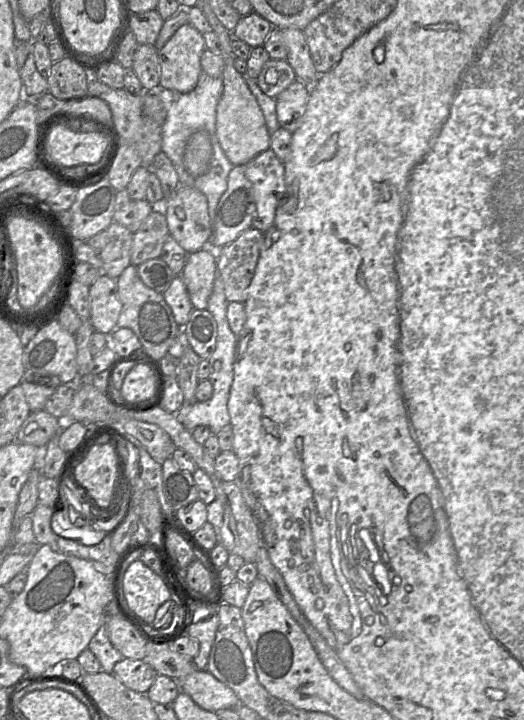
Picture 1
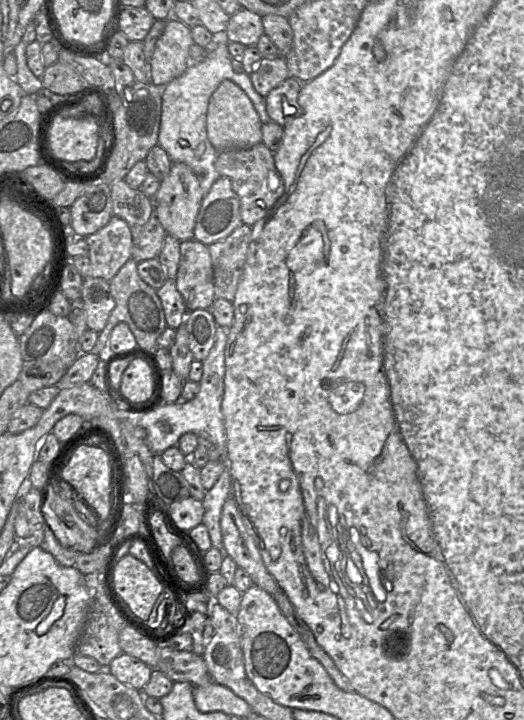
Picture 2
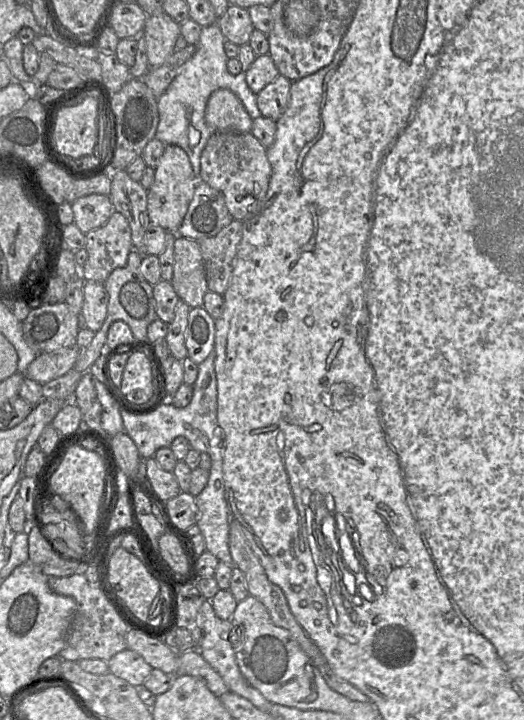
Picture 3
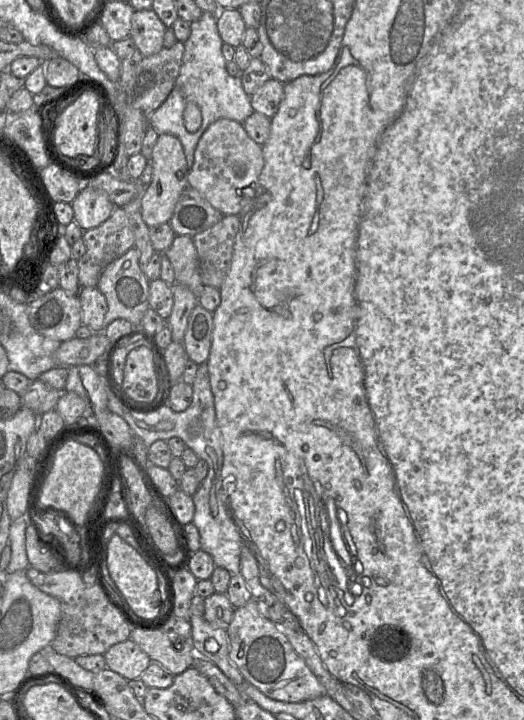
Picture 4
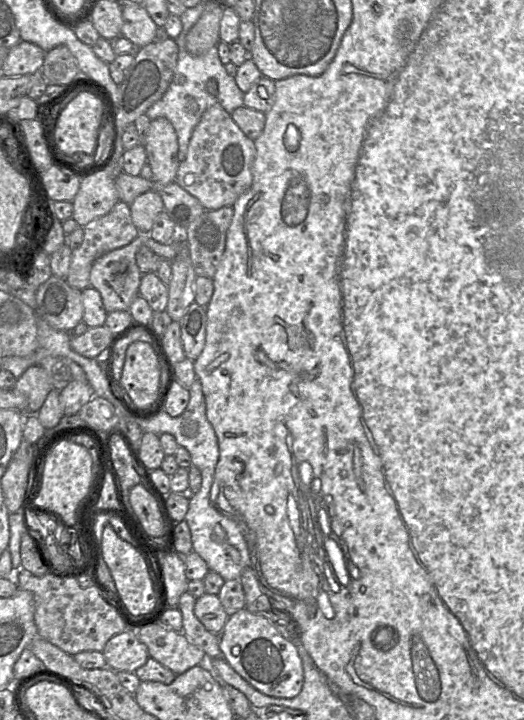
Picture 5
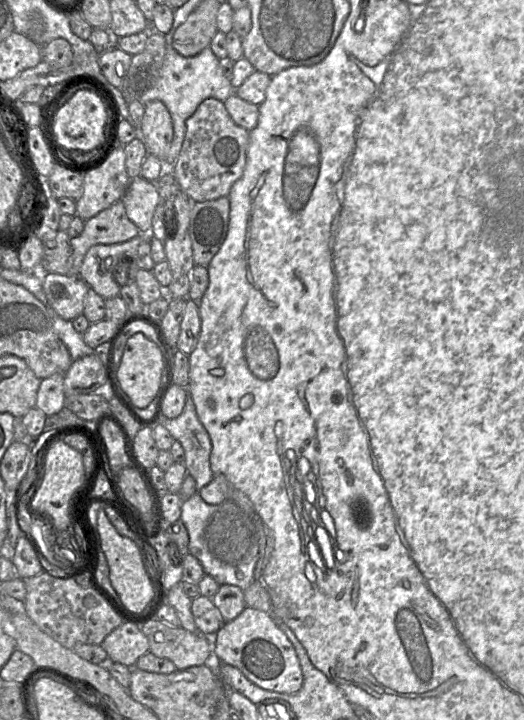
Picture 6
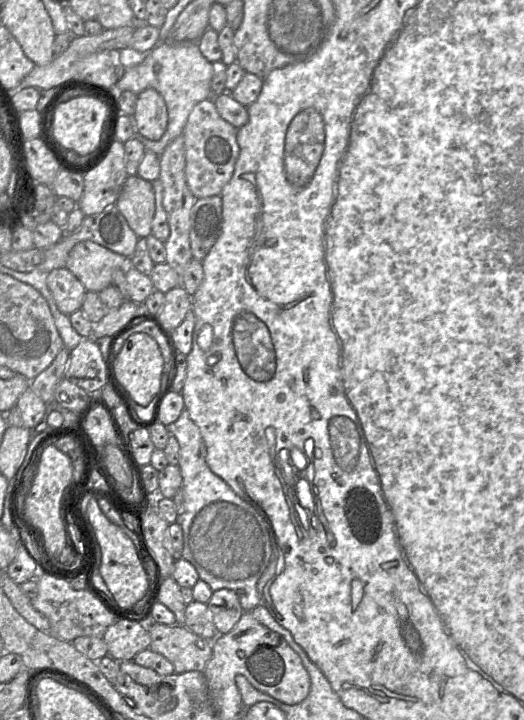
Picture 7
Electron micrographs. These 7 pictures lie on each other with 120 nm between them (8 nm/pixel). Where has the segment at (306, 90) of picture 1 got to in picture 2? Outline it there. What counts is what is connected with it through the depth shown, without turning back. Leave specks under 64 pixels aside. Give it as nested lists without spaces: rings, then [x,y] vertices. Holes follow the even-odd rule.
[[[289,77],[265,97],[266,110],[272,121],[284,127],[301,113],[298,97],[303,83]]]

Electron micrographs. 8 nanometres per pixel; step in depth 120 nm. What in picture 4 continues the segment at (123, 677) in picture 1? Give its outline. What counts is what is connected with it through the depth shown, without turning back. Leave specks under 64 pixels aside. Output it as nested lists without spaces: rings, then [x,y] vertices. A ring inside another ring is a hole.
[[[132,639],[112,645],[105,653],[106,666],[127,680],[140,679],[152,662]]]

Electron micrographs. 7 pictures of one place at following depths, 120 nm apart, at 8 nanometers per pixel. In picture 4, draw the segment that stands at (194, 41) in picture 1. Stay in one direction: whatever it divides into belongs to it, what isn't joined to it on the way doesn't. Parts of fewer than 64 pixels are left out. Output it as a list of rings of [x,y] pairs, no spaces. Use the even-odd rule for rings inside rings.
[[[135,10],[131,19],[130,38],[143,57],[148,57],[164,48],[166,28],[154,10]]]

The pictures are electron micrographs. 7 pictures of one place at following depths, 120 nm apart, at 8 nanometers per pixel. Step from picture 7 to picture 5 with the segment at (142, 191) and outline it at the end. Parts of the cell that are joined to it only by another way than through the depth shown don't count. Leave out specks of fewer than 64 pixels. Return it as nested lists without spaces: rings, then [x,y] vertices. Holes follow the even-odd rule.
[[[154,191],[137,196],[129,207],[132,222],[140,235],[149,235],[156,217],[164,211],[162,198]]]

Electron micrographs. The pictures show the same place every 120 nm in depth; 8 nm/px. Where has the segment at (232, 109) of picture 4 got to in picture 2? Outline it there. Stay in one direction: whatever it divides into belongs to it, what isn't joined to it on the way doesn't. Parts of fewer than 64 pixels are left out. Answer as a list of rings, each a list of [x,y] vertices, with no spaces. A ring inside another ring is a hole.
[[[225,33],[223,35],[214,36],[216,38],[214,38],[213,45],[211,47],[203,47],[207,50],[207,57],[203,61],[192,64],[181,76],[161,88],[161,122],[158,134],[158,144],[167,152],[171,161],[184,163],[195,173],[204,196],[209,192],[213,183],[220,177],[215,169],[215,160],[218,152],[209,141],[206,128],[209,99],[220,83],[224,80],[231,80],[236,83],[252,101],[261,122],[268,123],[272,121],[266,110],[265,98],[255,90],[250,76],[245,72],[235,73],[233,71],[231,66],[232,57],[227,49],[229,40],[227,40]]]

